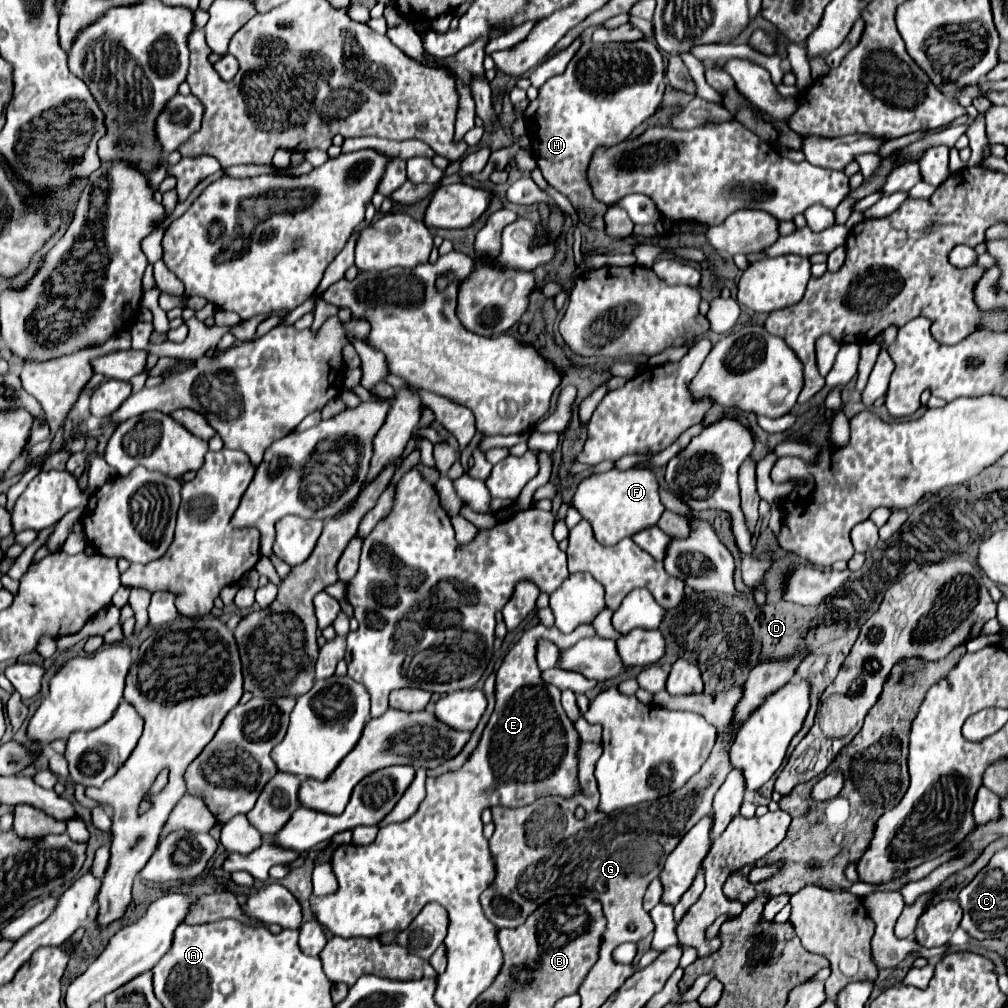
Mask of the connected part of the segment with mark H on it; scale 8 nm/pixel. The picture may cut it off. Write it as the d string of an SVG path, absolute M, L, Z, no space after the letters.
M586 40L574 58L570 60L564 74L548 80L534 102L530 102L524 112L530 146L536 158L538 168L546 182L568 196L572 206L578 212L578 218L594 230L604 226L604 214L608 210L606 204L600 204L592 192L588 192L588 184L584 184L584 168L588 166L588 156L598 146L616 146L624 142L636 126L640 126L646 118L650 118L662 102L664 94L664 60L662 52L656 48L652 40L636 40L636 42L610 42L610 44L594 44Z

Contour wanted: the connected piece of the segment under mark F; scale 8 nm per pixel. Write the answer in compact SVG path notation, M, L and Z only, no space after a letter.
M634 466L630 470L614 468L610 472L584 478L572 496L572 506L590 522L596 540L604 546L618 544L622 538L632 536L632 532L640 532L640 528L650 528L664 512L658 496L658 480L642 466Z

